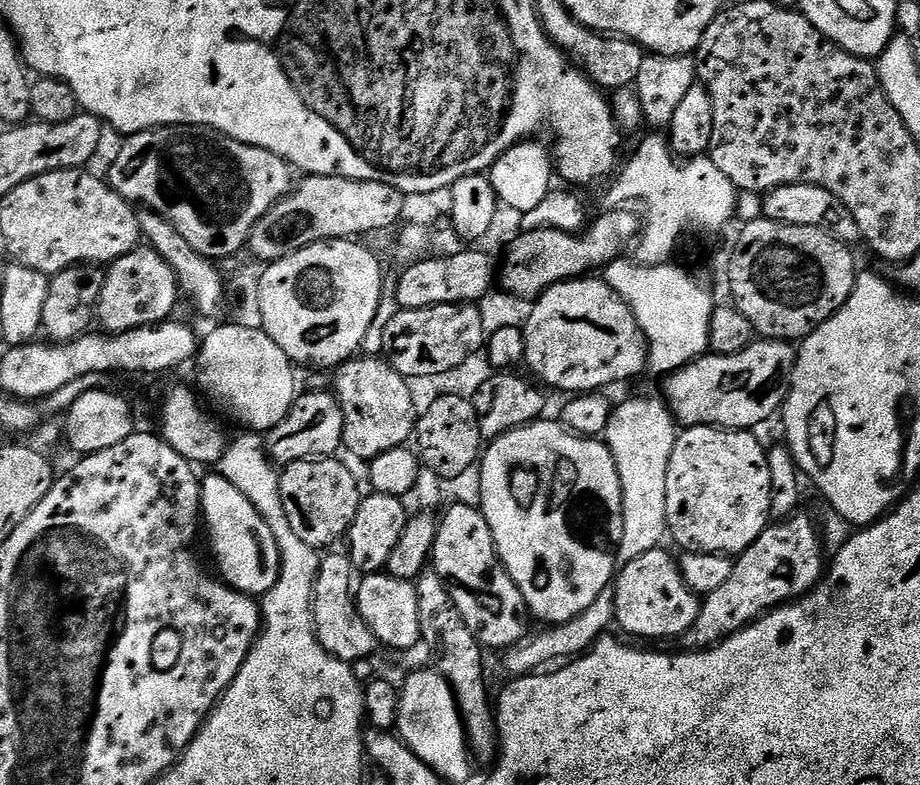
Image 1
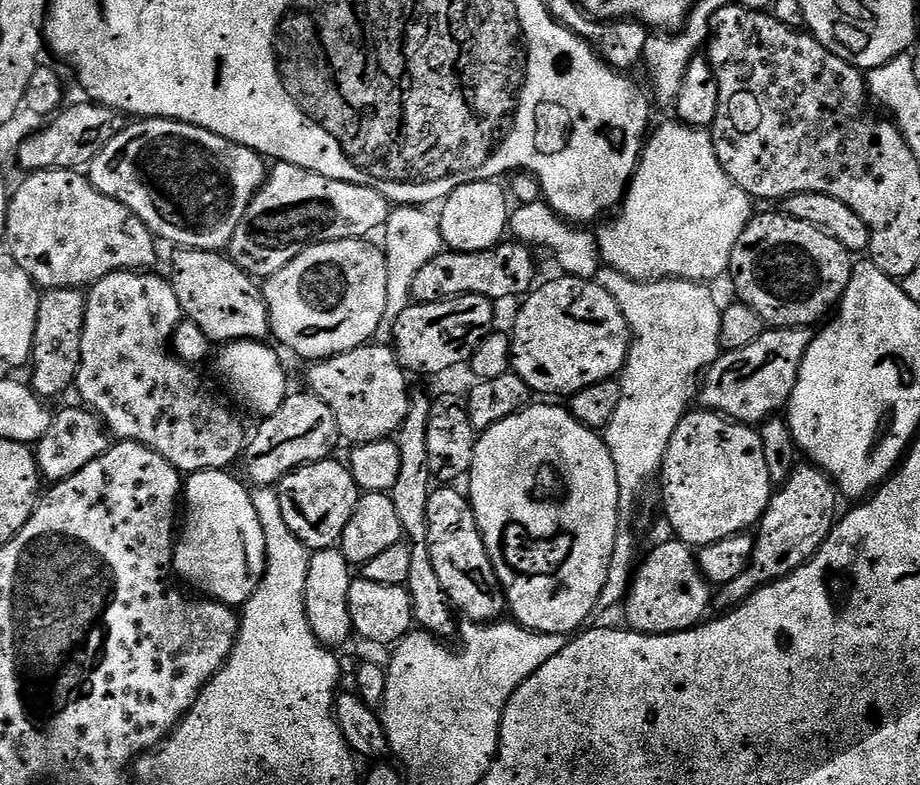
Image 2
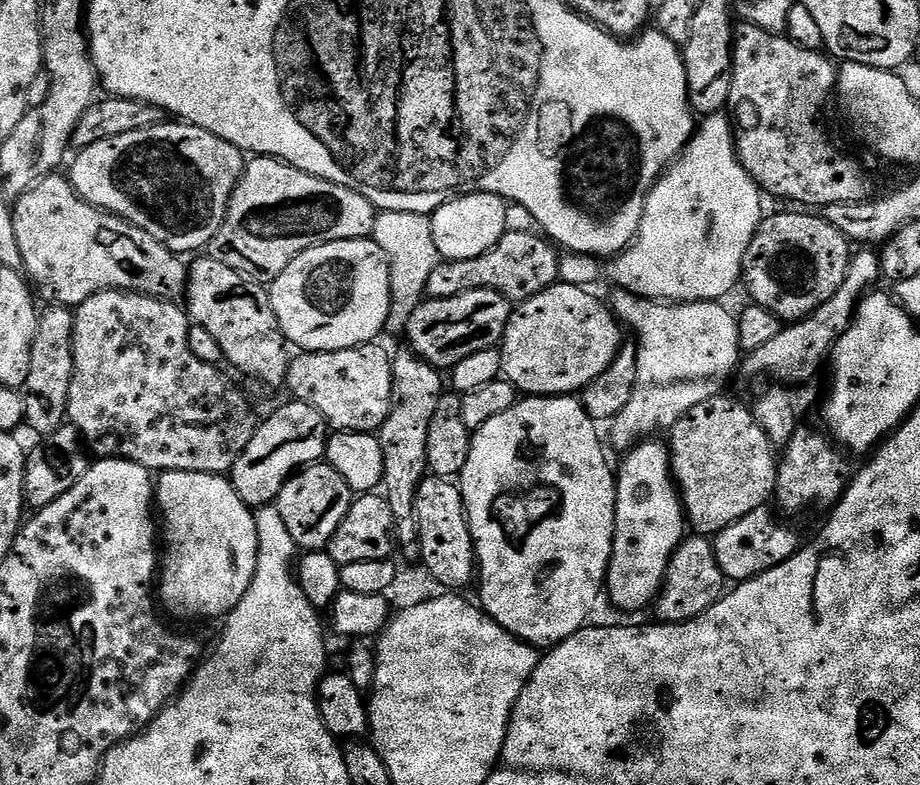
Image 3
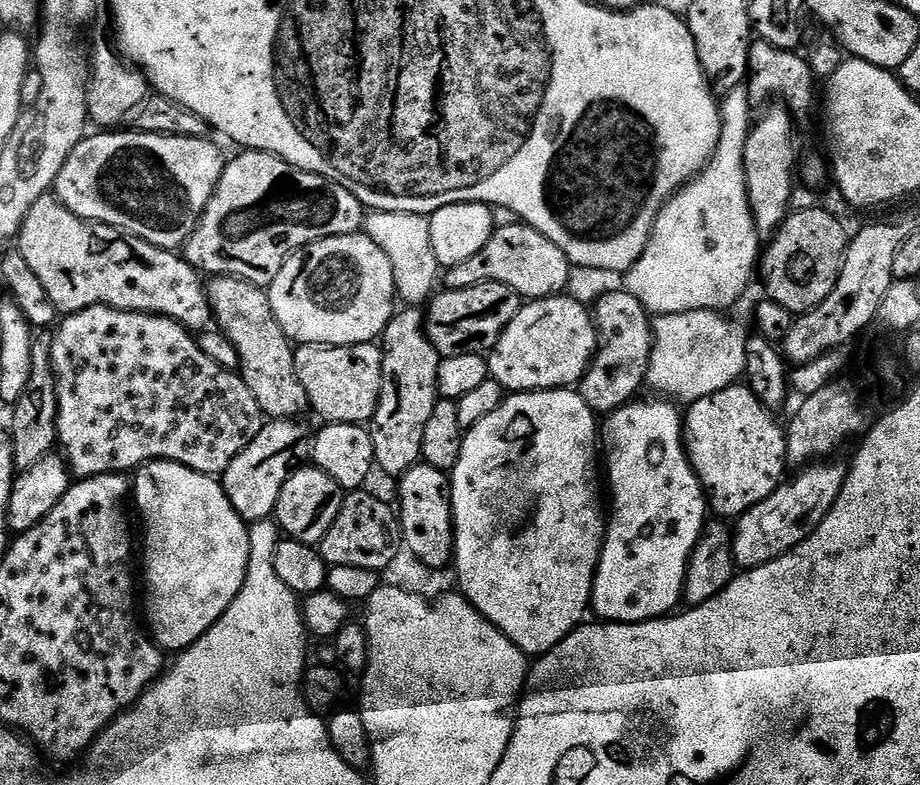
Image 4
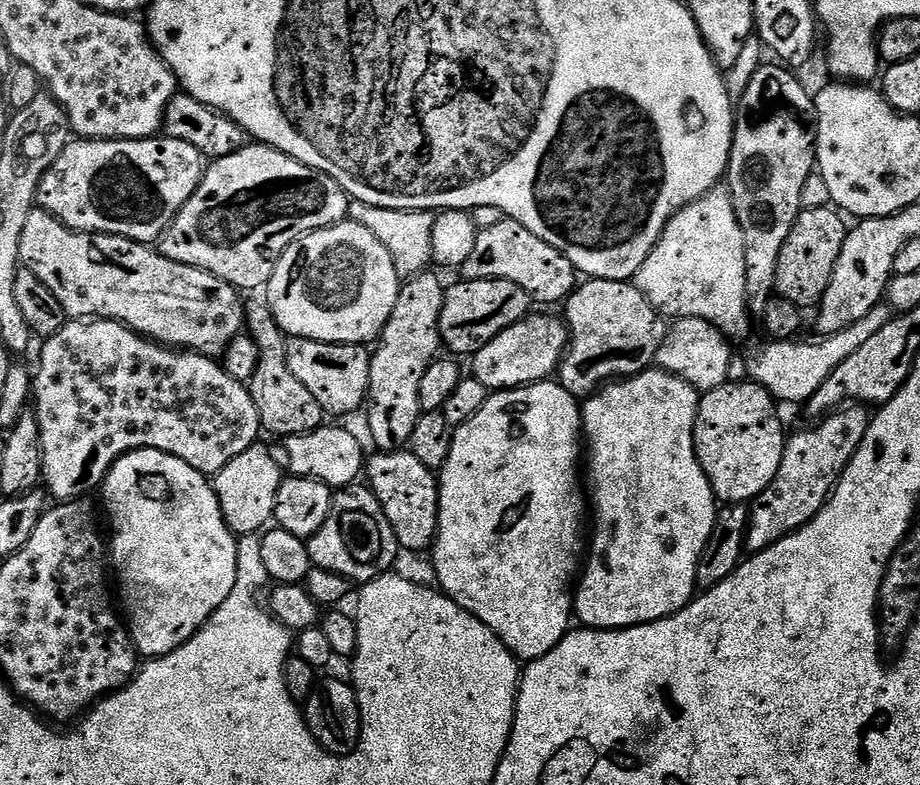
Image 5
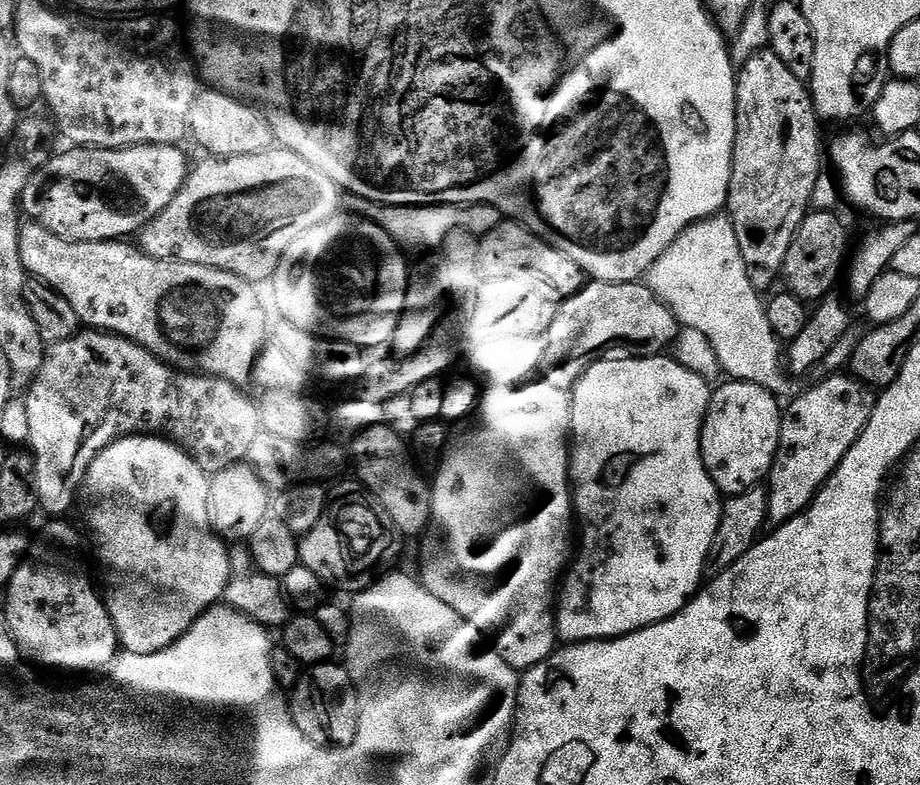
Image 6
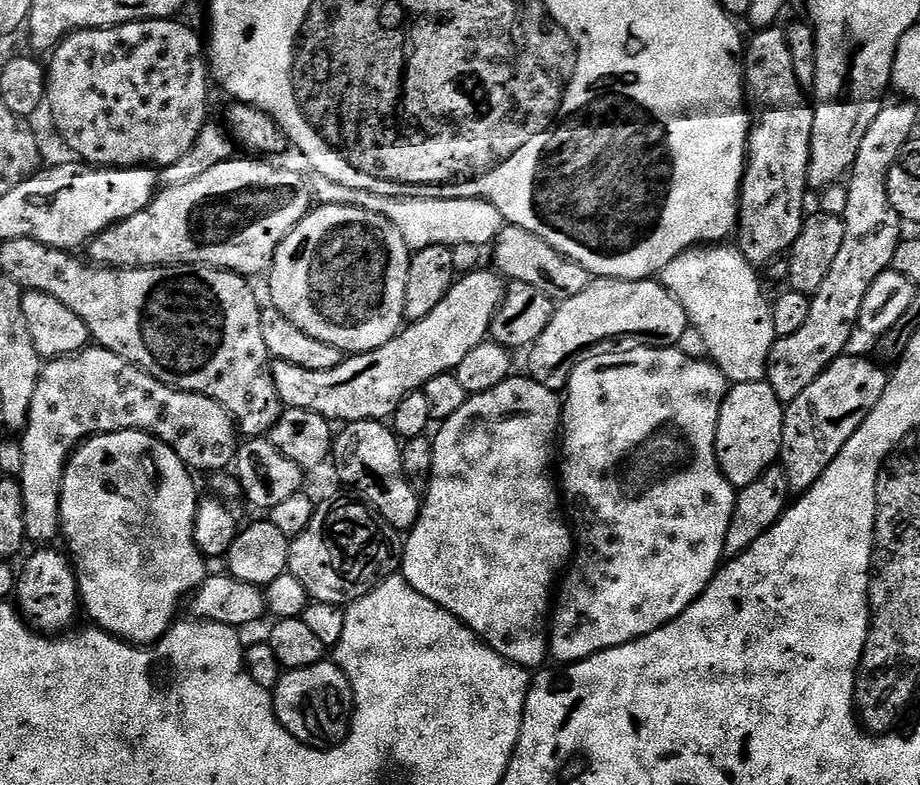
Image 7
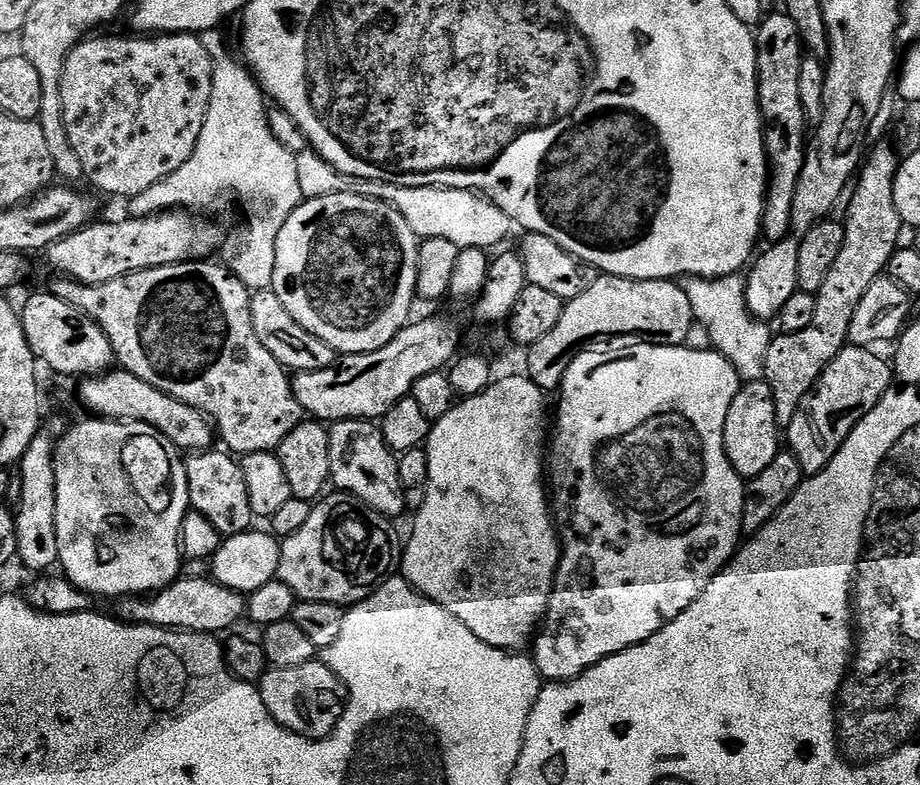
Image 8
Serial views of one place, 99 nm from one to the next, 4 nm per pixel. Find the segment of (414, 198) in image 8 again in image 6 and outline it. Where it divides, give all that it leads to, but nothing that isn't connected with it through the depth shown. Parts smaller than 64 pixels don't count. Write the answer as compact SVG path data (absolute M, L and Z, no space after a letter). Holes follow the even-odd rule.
M341 195L340 207L345 213L355 214L372 221L397 244L408 248L436 248L443 245L444 239L454 231L471 229L473 233L483 234L490 228L496 228L502 222L500 209L491 206L472 206L461 211L456 206L421 206L418 208L393 208L390 204L375 204L361 196Z

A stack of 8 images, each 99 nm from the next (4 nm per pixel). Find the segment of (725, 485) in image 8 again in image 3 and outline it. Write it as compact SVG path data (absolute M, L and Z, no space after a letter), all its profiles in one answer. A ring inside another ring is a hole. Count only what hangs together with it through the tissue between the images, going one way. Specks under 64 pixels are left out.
M650 438L627 449L624 461L616 472L616 525L614 526L614 546L608 563L606 596L612 599L616 608L624 612L640 612L651 605L664 585L664 575L676 548L686 535L684 505L680 503L680 493L672 479L672 462L667 443L659 444L659 439Z

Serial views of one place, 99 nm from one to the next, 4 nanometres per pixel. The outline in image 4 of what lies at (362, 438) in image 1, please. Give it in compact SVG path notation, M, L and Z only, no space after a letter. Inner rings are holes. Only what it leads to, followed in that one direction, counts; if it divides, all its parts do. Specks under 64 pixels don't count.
M379 343L301 344L294 351L294 366L302 390L306 390L311 411L329 424L367 425L374 410L378 410L378 394L382 390L382 358L384 353Z

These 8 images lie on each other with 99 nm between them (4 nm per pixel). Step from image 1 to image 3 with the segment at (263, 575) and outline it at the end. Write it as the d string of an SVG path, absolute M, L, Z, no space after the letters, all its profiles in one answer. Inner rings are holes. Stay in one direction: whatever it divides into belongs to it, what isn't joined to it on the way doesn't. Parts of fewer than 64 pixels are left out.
M162 472L155 486L154 504L162 521L158 600L163 611L173 612L180 620L227 617L250 590L258 566L258 530L253 509L238 498L231 479L224 474Z

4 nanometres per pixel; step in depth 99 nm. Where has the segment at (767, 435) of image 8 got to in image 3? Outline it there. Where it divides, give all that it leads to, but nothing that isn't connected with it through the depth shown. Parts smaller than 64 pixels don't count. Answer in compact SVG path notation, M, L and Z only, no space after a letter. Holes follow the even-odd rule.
M721 394L706 398L706 402L698 402L694 410L682 414L680 421L670 429L672 479L680 493L684 515L693 533L709 538L738 522L738 518L746 518L750 510L765 507L773 499L776 490L778 456L772 443L766 438L762 426L758 426L751 407L728 395Z

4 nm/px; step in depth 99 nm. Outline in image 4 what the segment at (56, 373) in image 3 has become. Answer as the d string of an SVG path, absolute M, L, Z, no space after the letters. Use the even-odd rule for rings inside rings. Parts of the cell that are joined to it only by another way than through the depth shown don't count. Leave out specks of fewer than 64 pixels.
M40 334L32 341L33 370L26 385L24 396L11 409L12 449L17 469L23 470L42 462L57 447L56 423L58 422L58 394L56 375L52 369L52 337Z

